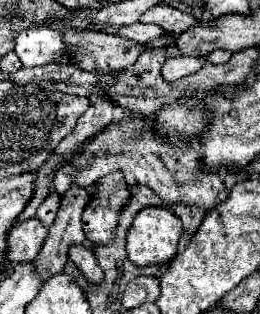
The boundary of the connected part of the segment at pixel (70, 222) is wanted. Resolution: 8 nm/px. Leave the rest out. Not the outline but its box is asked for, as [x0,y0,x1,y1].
[36,186,90,280]

